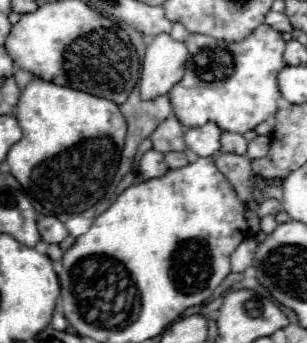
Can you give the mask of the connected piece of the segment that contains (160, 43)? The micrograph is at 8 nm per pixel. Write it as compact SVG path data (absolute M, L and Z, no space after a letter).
M170 34L156 36L146 48L142 62L140 96L144 100L152 100L156 96L168 94L170 88L184 76L186 56L188 50L182 42L170 38Z

